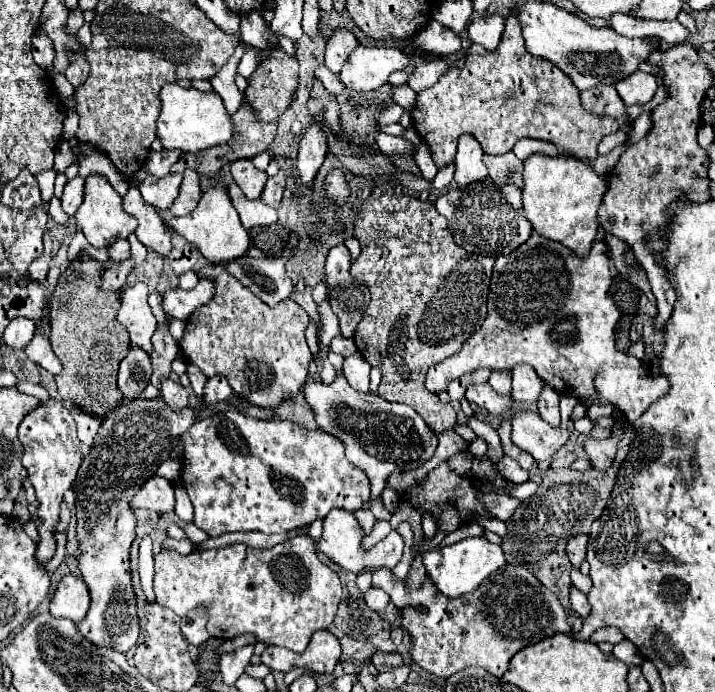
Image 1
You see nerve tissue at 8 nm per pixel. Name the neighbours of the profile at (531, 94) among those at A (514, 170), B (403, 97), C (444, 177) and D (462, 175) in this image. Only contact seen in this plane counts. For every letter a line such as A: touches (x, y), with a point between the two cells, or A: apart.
A: touches (498, 153)
B: touches (415, 102)
C: touches (445, 164)
D: touches (474, 138)

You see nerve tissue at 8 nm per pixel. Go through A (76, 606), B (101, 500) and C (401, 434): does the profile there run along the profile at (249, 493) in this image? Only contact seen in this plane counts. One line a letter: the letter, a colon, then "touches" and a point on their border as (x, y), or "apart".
A: apart
B: touches (189, 427)
C: touches (348, 459)

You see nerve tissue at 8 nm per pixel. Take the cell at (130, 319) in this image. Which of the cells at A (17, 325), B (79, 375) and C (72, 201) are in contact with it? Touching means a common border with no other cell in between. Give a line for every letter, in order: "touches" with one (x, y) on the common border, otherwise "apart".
A: apart
B: touches (121, 323)
C: apart

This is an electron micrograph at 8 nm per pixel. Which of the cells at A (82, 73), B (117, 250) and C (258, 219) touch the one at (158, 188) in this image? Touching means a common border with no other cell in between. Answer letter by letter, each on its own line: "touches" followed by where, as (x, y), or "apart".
A: apart
B: apart
C: apart

